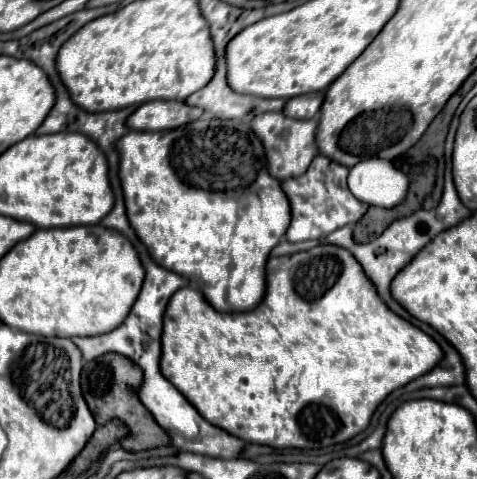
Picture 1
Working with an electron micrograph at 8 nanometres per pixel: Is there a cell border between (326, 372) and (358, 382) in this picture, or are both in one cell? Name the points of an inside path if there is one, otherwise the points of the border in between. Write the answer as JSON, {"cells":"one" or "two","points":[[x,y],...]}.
{"cells":"one","points":[[344,375]]}

